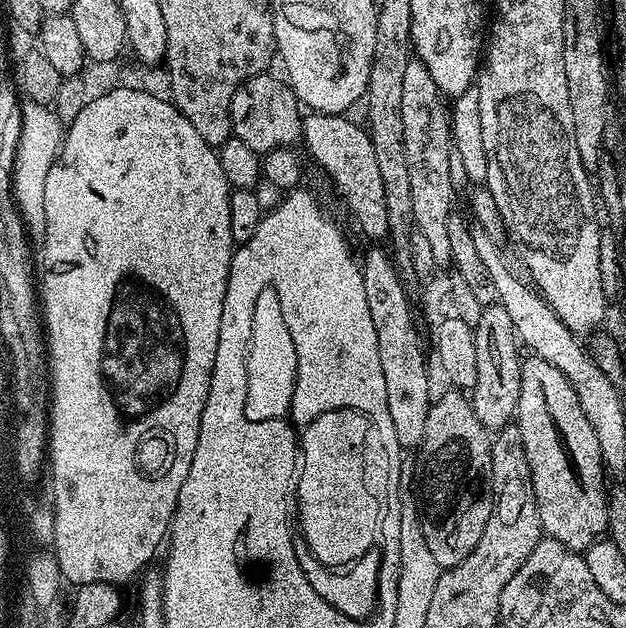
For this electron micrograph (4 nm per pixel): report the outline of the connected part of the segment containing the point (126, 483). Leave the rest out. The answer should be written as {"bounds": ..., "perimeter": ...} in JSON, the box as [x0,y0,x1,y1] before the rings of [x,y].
{"bounds":[41,86,233,586],"perimeter":[[[116,86],[116,87],[113,87],[113,88],[111,88],[111,89],[109,89],[109,91],[107,91],[107,92],[106,92],[106,93],[105,93],[105,94],[101,94],[101,95],[100,95],[100,96],[98,96],[98,97],[97,97],[97,98],[93,98],[93,102],[89,102],[89,106],[85,106],[85,110],[81,110],[81,114],[77,114],[77,118],[73,118],[73,122],[72,122],[72,123],[71,123],[71,124],[69,124],[69,125],[66,125],[66,128],[65,128],[65,135],[64,135],[64,138],[63,138],[63,147],[62,147],[62,148],[60,148],[60,149],[59,149],[59,157],[57,157],[57,158],[56,158],[56,159],[55,159],[55,164],[54,164],[54,166],[52,166],[52,168],[51,168],[51,169],[50,169],[50,170],[49,170],[49,178],[45,178],[45,222],[46,222],[46,223],[47,223],[47,225],[46,225],[46,226],[45,226],[45,234],[44,234],[44,235],[43,235],[43,236],[42,236],[42,238],[41,238],[41,244],[43,244],[43,282],[42,282],[42,278],[41,278],[41,316],[42,316],[42,319],[43,319],[43,320],[44,320],[44,321],[45,321],[45,339],[46,339],[46,347],[47,347],[47,348],[48,348],[48,349],[49,349],[49,361],[50,361],[50,403],[49,403],[49,468],[50,468],[50,464],[51,464],[51,488],[52,488],[52,490],[53,490],[53,491],[55,491],[55,492],[53,492],[53,491],[51,491],[51,492],[52,492],[52,493],[53,493],[53,499],[54,499],[54,511],[55,511],[55,552],[56,552],[56,560],[57,560],[57,562],[58,562],[58,563],[59,563],[59,570],[60,570],[60,574],[61,574],[61,576],[62,576],[62,579],[63,579],[63,580],[64,580],[64,581],[66,581],[66,583],[67,583],[67,580],[68,580],[68,582],[69,582],[69,583],[71,583],[71,584],[72,584],[72,586],[78,586],[78,585],[81,585],[81,584],[114,584],[114,585],[116,585],[116,586],[123,586],[123,583],[125,583],[125,582],[126,582],[126,580],[131,580],[131,579],[133,579],[133,580],[132,580],[132,581],[134,581],[134,580],[135,580],[135,579],[136,579],[136,577],[138,577],[138,576],[139,576],[139,575],[140,575],[140,573],[142,573],[142,572],[143,572],[143,571],[144,571],[144,569],[146,569],[146,568],[147,568],[147,567],[148,567],[148,565],[150,565],[150,564],[147,564],[147,563],[149,563],[149,562],[150,562],[150,560],[151,560],[151,559],[153,559],[153,558],[154,558],[154,556],[155,556],[155,551],[157,551],[157,550],[158,550],[158,548],[159,548],[159,551],[160,551],[160,548],[161,548],[161,545],[162,545],[162,544],[163,544],[163,543],[164,543],[164,541],[166,541],[166,540],[167,540],[167,539],[168,539],[168,536],[169,536],[169,529],[170,529],[170,526],[171,526],[171,519],[172,519],[172,518],[173,518],[173,514],[174,514],[174,513],[175,513],[175,507],[176,507],[176,506],[177,506],[177,498],[178,498],[178,497],[179,497],[179,495],[180,495],[180,494],[181,494],[181,486],[182,486],[182,484],[183,484],[183,483],[184,483],[184,482],[185,482],[185,474],[189,474],[189,462],[193,462],[193,450],[197,450],[197,438],[198,438],[198,437],[199,437],[199,431],[200,431],[200,430],[201,430],[201,414],[202,414],[202,413],[203,413],[203,411],[204,411],[204,410],[205,410],[205,398],[206,398],[206,397],[207,397],[207,395],[208,395],[208,394],[209,394],[209,382],[210,382],[210,381],[211,381],[211,375],[213,375],[213,374],[214,374],[214,373],[215,373],[215,371],[214,371],[214,370],[213,370],[213,358],[214,358],[214,357],[215,357],[215,355],[216,355],[216,354],[217,354],[217,334],[221,334],[221,310],[222,310],[222,309],[223,309],[223,307],[224,307],[224,306],[225,306],[225,290],[226,290],[226,289],[227,289],[227,283],[228,283],[228,282],[229,282],[229,270],[230,270],[230,269],[231,269],[231,253],[232,253],[232,251],[233,251],[233,245],[232,245],[232,243],[231,243],[231,235],[230,235],[230,234],[229,234],[229,198],[230,198],[230,197],[231,197],[231,194],[232,194],[232,191],[233,191],[233,189],[232,189],[232,187],[231,187],[231,185],[230,185],[230,184],[228,184],[228,182],[227,182],[227,179],[226,179],[226,178],[225,178],[225,174],[221,174],[221,162],[220,162],[220,161],[219,161],[219,154],[218,154],[218,151],[216,151],[216,149],[214,149],[214,148],[211,148],[211,147],[210,147],[210,146],[209,146],[209,142],[205,142],[205,138],[201,138],[201,134],[197,134],[197,129],[195,129],[195,127],[194,127],[194,126],[193,126],[193,125],[191,125],[191,123],[190,123],[190,122],[189,122],[189,118],[185,118],[185,114],[181,114],[181,110],[177,110],[177,109],[176,109],[176,108],[175,108],[175,105],[174,105],[174,104],[172,104],[172,103],[171,103],[171,101],[170,101],[170,99],[167,99],[167,98],[164,98],[164,97],[163,97],[163,100],[162,100],[162,98],[161,98],[161,97],[159,97],[159,96],[154,96],[154,94],[153,94],[153,93],[151,93],[151,92],[142,92],[142,90],[141,90],[141,89],[139,89],[139,88],[123,88],[123,87],[124,87],[124,86]]]}

